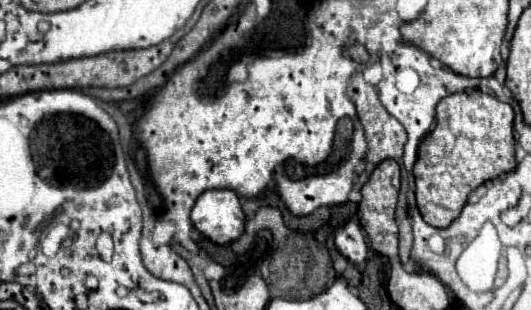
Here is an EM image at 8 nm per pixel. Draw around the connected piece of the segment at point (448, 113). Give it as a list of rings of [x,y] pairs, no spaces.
[[[481,90],[457,92],[443,98],[437,106],[435,130],[423,138],[413,168],[417,206],[423,220],[435,228],[447,228],[461,214],[475,188],[513,172],[515,166],[513,108],[509,104]]]

